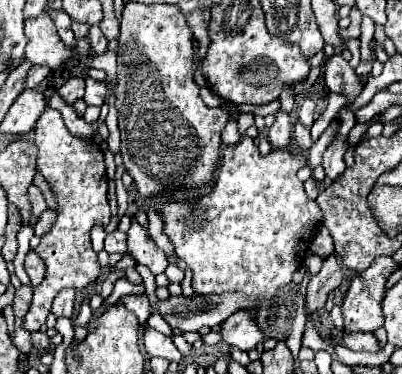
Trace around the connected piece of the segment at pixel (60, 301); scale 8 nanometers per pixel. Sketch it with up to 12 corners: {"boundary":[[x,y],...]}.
{"boundary":[[63,288],[53,300],[53,314],[73,314],[75,290]]}

